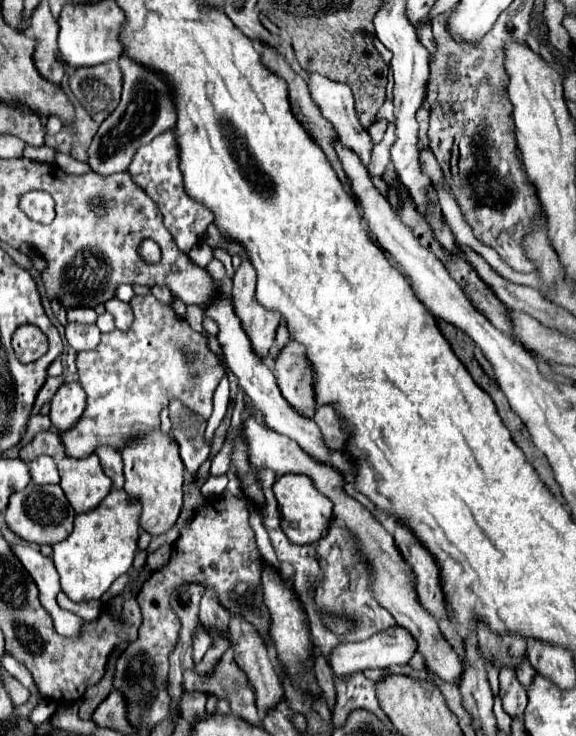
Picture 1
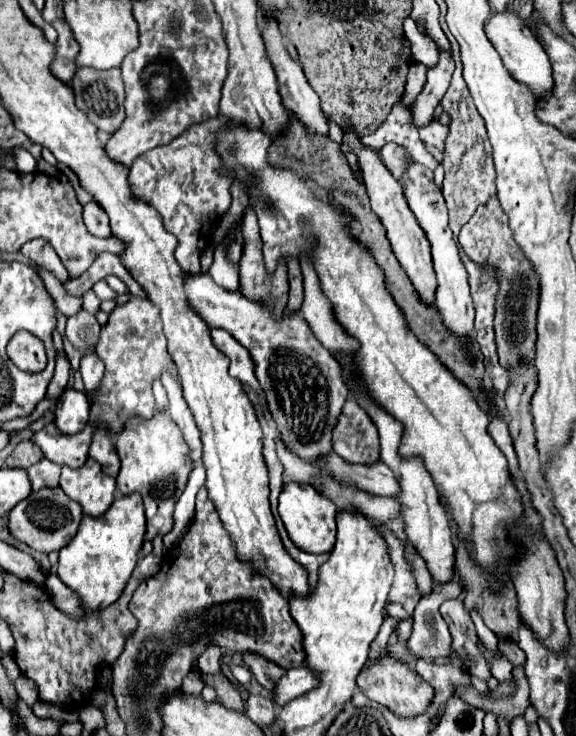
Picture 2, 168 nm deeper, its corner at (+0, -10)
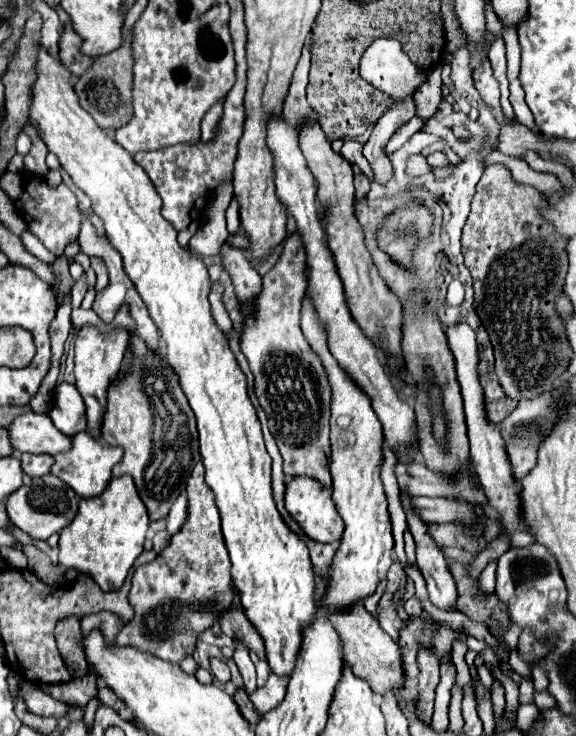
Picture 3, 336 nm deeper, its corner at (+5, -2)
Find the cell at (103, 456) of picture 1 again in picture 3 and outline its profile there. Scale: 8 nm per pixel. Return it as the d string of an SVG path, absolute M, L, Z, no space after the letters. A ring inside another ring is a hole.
M82 328L76 336L74 342L74 374L76 374L76 388L84 398L86 404L86 420L88 420L88 432L100 440L100 428L102 428L102 420L104 420L104 412L106 412L106 394L110 388L112 378L116 378L116 374L120 372L122 360L126 356L126 348L128 348L128 332L122 328L116 328L108 334L100 334L96 328Z

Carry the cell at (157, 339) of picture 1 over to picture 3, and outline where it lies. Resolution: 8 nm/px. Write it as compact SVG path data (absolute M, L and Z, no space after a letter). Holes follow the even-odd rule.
M24 414L12 422L10 440L14 450L18 452L32 452L32 454L50 454L56 456L58 452L70 450L72 438L62 434L50 420L48 414Z

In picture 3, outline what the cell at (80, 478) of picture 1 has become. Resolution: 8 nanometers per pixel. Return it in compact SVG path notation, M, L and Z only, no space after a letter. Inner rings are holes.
M78 432L72 438L72 448L68 452L54 456L56 462L52 466L52 474L58 476L62 482L66 482L80 498L96 498L108 486L108 482L112 478L112 468L120 462L120 458L122 458L120 448L102 444L102 442L94 440L88 432Z

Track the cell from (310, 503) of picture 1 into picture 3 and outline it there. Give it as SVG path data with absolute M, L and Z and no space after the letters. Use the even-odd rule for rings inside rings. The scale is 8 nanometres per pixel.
M296 476L286 484L286 492L284 492L284 506L288 510L288 514L298 522L298 526L302 528L302 532L312 538L314 542L320 544L330 544L330 542L338 542L342 538L344 532L344 522L338 516L334 502L330 498L330 488L322 488L322 484L318 484L312 478L306 476Z

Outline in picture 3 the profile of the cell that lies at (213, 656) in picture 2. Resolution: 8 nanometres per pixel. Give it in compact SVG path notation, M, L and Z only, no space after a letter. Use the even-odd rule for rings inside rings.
M212 658L210 660L210 672L214 674L214 678L218 678L220 682L228 682L230 680L230 670L226 666L226 660L222 658Z

